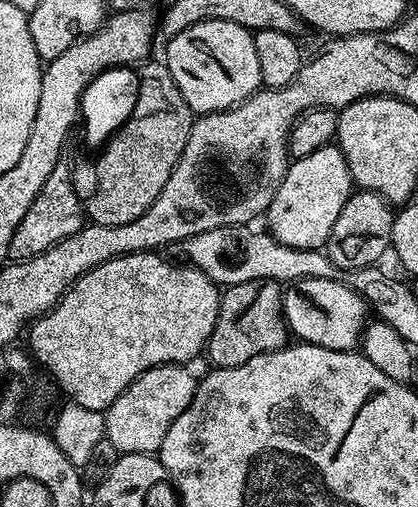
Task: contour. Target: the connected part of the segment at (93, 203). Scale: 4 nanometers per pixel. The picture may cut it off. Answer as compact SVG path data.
M149 59L140 66L141 89L138 92L136 112L129 117L105 142L97 157L97 182L93 194L84 202L83 209L94 225L122 225L139 219L159 199L159 191L167 187L195 114L183 99L168 65Z

